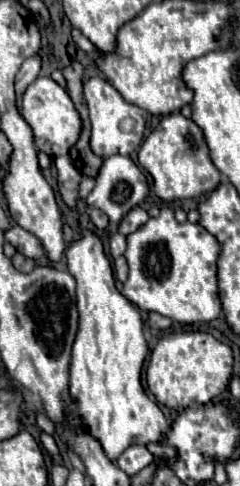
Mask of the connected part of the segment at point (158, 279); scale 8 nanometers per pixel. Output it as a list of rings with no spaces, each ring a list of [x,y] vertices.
[[[160,207],[160,215],[146,221],[136,233],[126,237],[128,281],[122,295],[138,309],[156,311],[176,323],[212,321],[222,311],[216,283],[218,241],[198,223],[178,223],[170,207]]]

